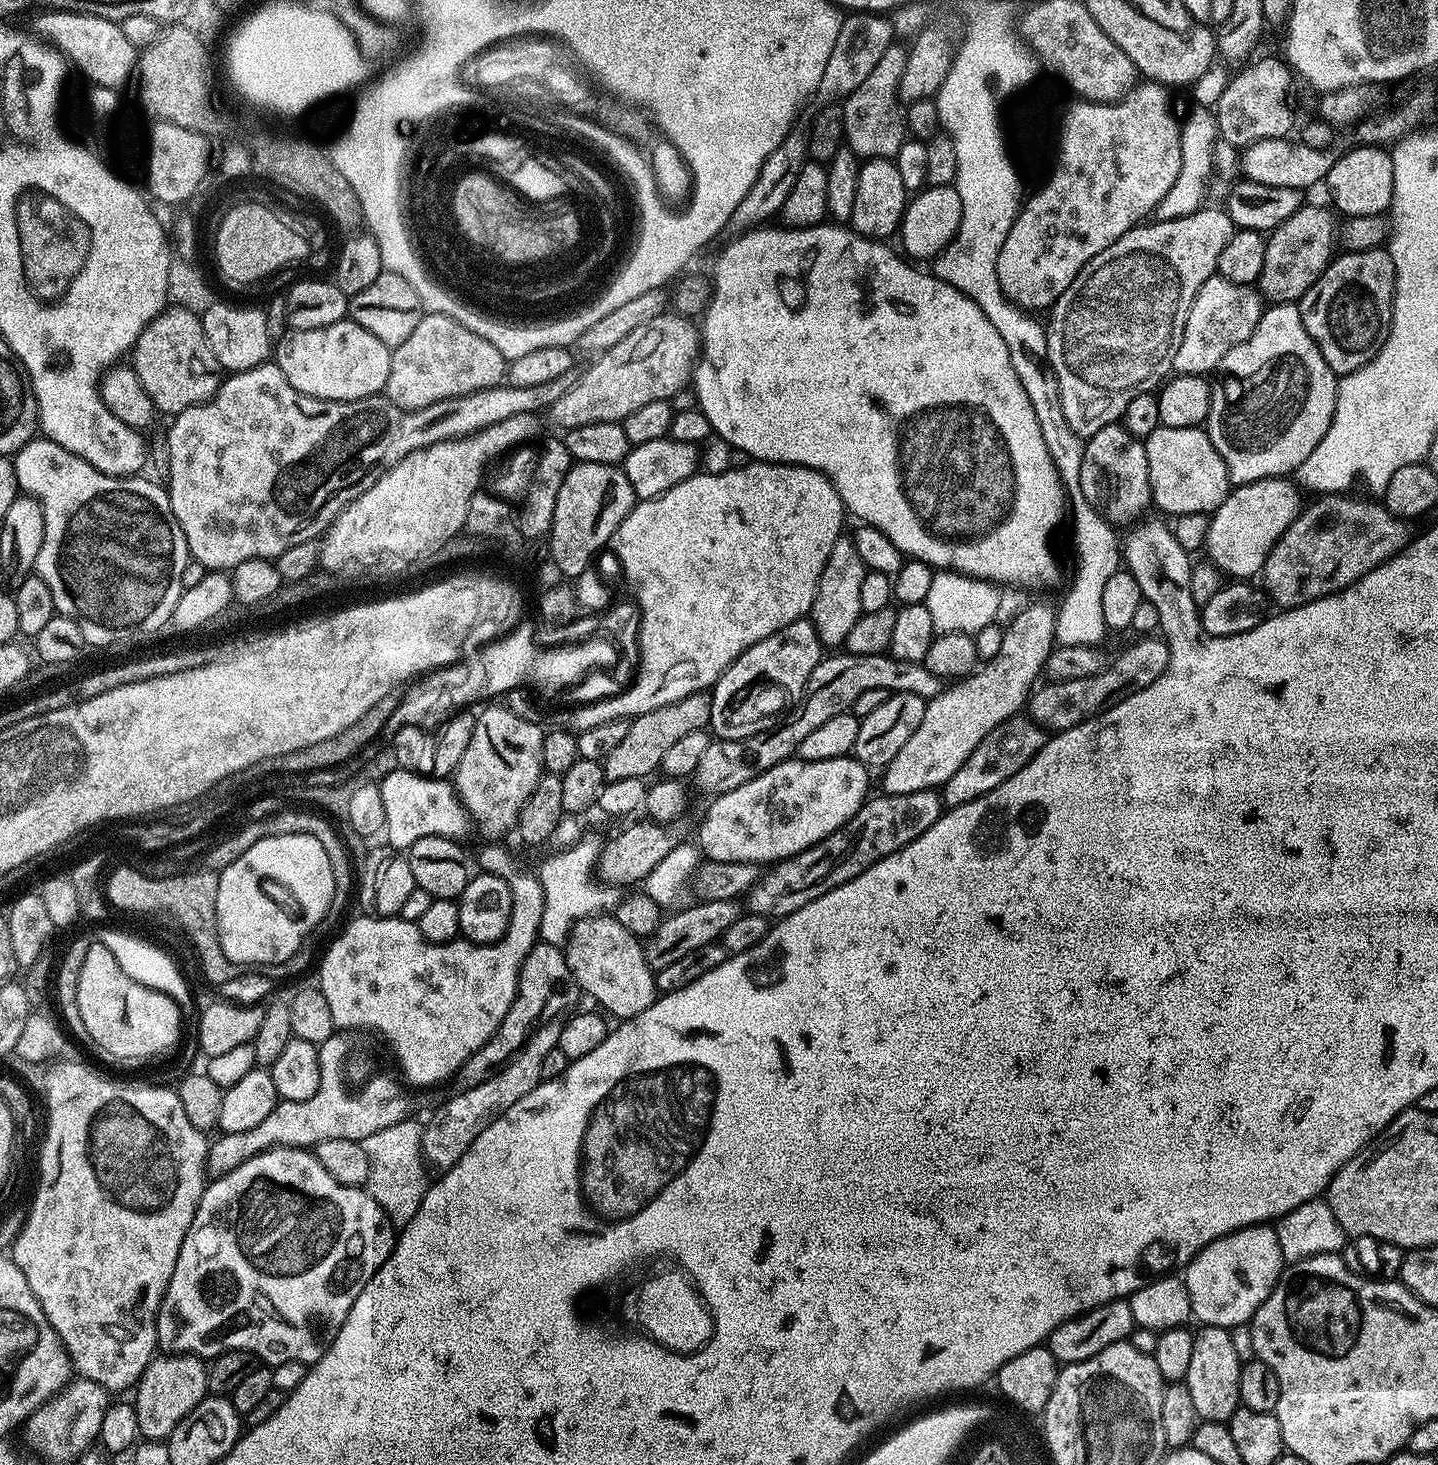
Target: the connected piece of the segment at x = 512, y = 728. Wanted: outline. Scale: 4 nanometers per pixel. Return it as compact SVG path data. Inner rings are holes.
M506 706L479 709L474 738L470 738L470 746L454 773L454 787L469 813L480 819L486 831L504 832L515 825L526 798L530 798L544 772L544 733L541 725L518 718Z

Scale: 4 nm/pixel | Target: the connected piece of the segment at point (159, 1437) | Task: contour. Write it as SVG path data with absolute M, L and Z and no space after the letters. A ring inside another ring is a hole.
M157 1355L146 1366L144 1373L140 1375L140 1382L134 1388L135 1392L134 1403L138 1414L140 1436L145 1441L167 1441L168 1435L176 1429L178 1422L182 1422L182 1418L186 1418L186 1414L190 1414L190 1410L194 1410L194 1406L198 1406L198 1402L202 1402L204 1397L209 1395L208 1370L205 1361L194 1356Z

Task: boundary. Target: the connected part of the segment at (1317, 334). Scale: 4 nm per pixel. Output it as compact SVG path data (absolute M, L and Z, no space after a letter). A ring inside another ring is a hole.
M1383 247L1371 248L1365 252L1345 251L1345 256L1337 255L1329 264L1327 270L1318 278L1318 282L1314 282L1314 286L1310 286L1310 290L1306 290L1306 294L1298 301L1298 307L1302 314L1302 322L1304 328L1310 334L1310 338L1314 338L1314 342L1318 346L1318 350L1322 354L1322 358L1326 358L1326 362L1337 374L1347 374L1356 372L1362 366L1366 366L1366 362L1370 362L1378 354L1378 350L1382 350L1382 346L1388 337L1388 331L1392 325L1392 295L1396 293L1396 271L1394 270L1394 262L1392 261L1391 251L1385 250Z

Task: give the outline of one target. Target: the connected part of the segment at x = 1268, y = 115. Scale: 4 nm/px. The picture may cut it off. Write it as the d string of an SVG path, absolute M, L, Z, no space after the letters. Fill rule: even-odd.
M1268 56L1233 75L1214 106L1219 139L1243 150L1263 140L1278 140L1292 128L1292 80L1294 73L1283 59Z

